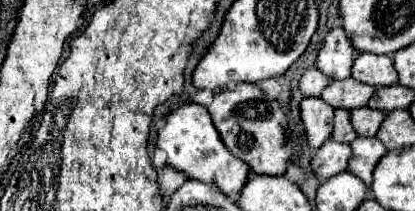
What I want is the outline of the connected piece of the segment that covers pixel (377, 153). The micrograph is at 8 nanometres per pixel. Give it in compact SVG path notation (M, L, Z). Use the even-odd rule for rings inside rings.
M358 138L350 146L352 146L352 158L350 158L348 170L356 174L360 180L364 180L366 186L370 186L374 166L388 150L378 138Z

